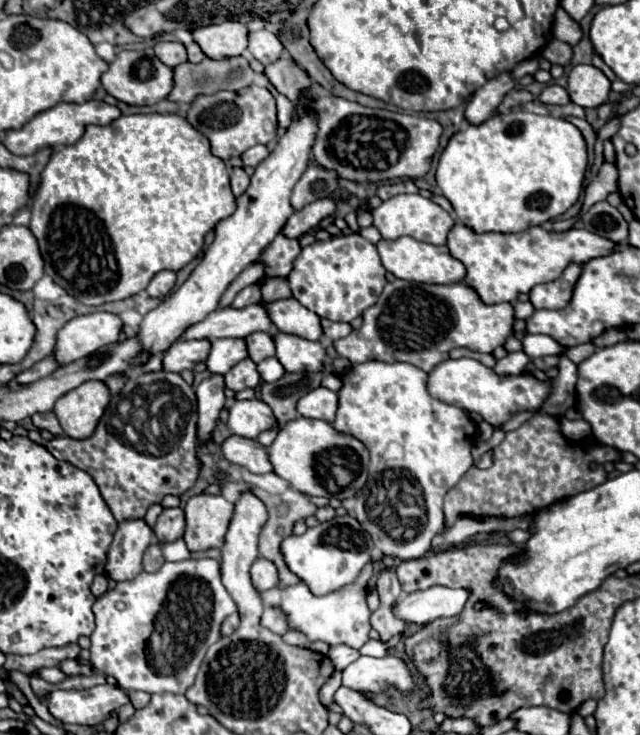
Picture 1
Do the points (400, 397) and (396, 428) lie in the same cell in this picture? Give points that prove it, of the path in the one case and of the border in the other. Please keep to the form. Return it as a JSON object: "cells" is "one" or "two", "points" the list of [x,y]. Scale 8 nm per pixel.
{"cells":"one","points":[[397,413]]}

